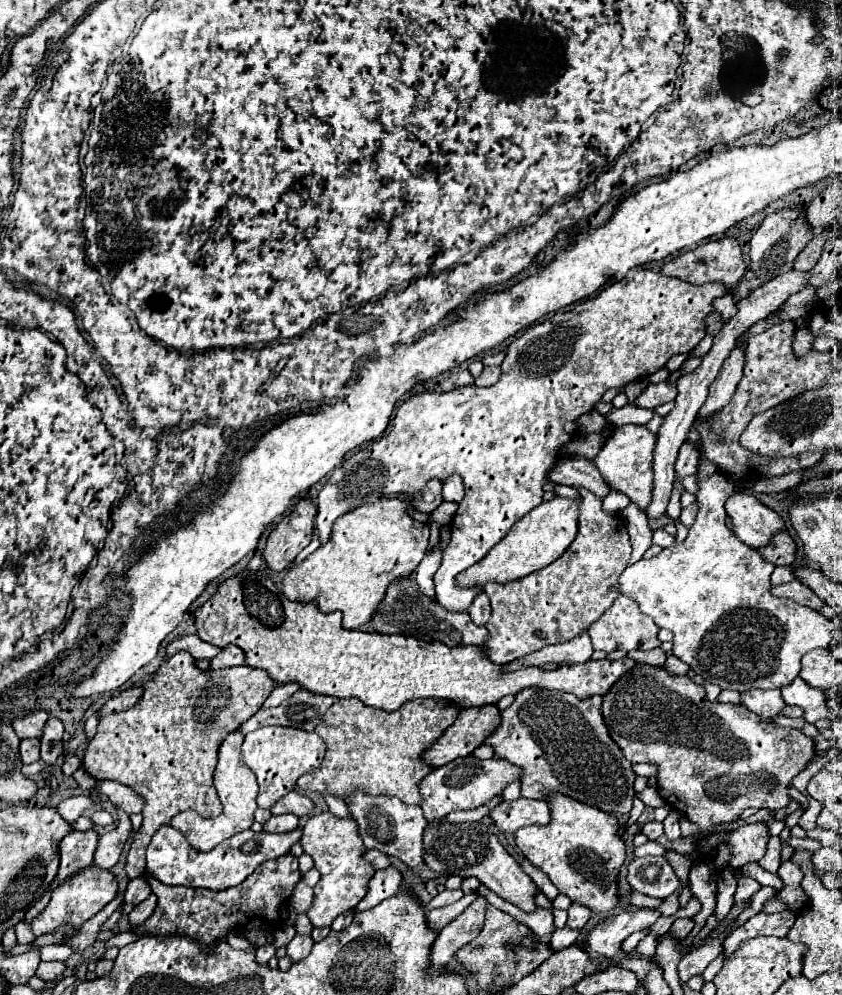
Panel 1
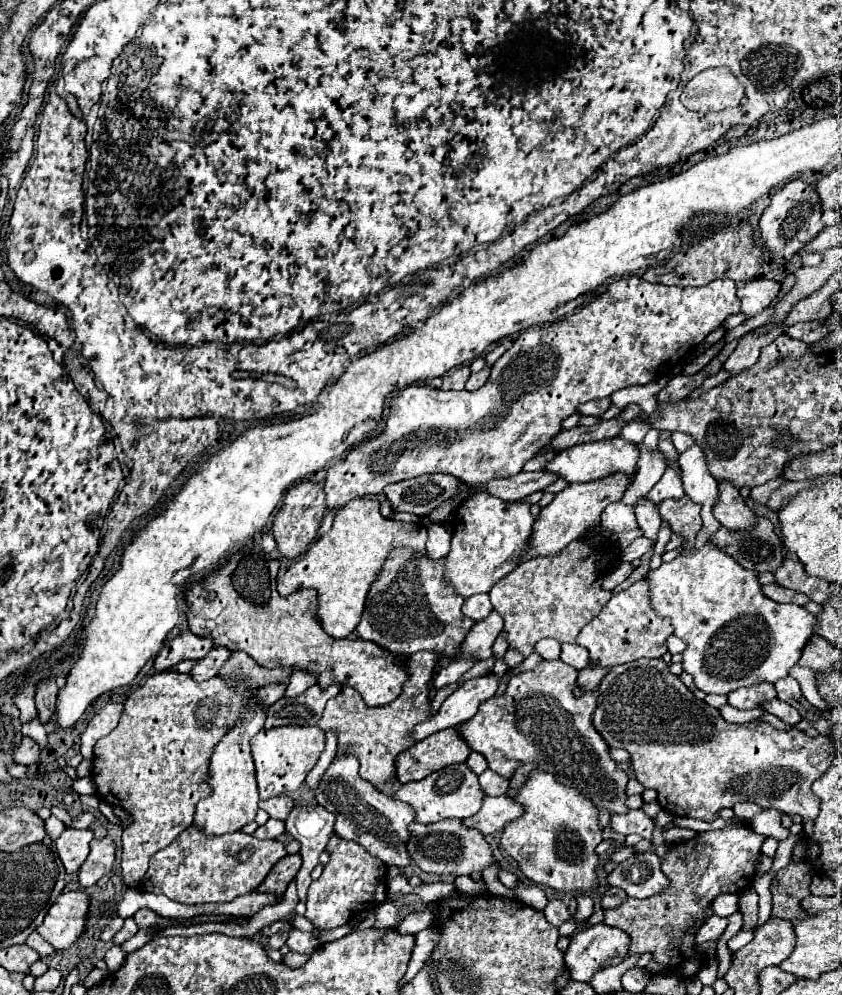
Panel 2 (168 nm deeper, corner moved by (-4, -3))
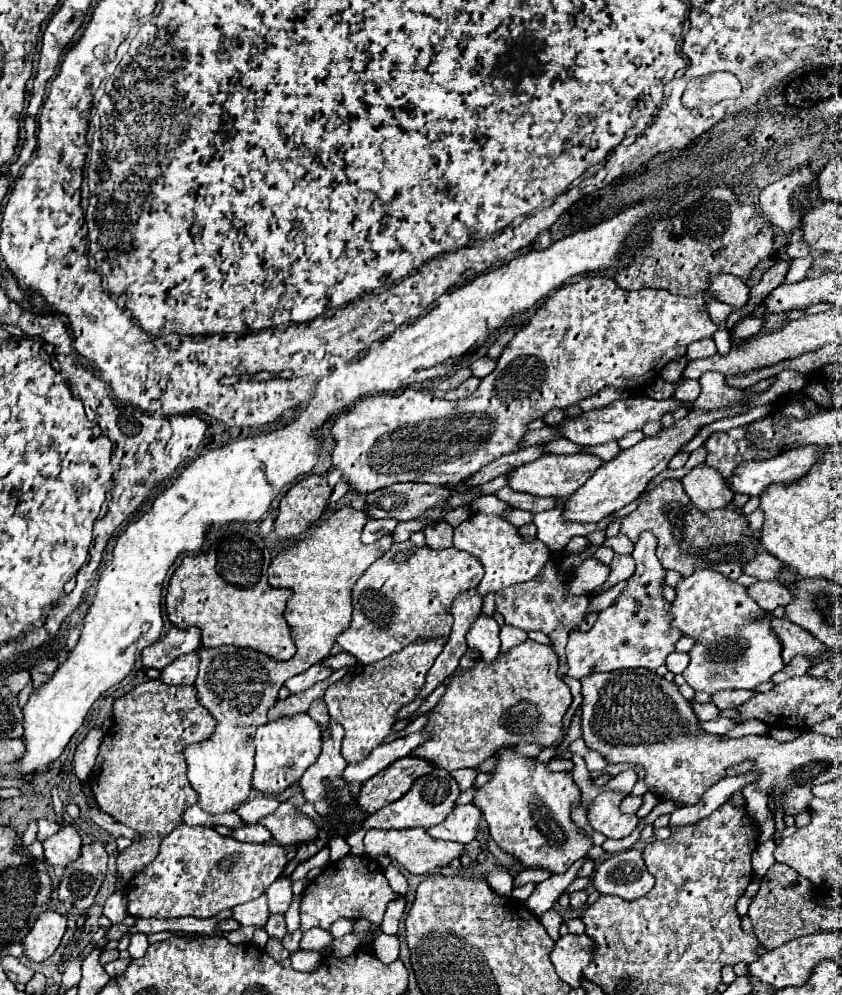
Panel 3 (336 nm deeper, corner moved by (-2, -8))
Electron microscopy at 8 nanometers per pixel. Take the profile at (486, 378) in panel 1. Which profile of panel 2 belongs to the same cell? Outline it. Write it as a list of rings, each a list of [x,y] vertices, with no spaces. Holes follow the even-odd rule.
[[[485,367],[485,369],[479,371],[479,373],[471,373],[469,381],[465,383],[465,389],[467,389],[467,391],[477,391],[479,387],[483,387],[483,385],[487,383],[487,379],[489,379],[489,367]]]

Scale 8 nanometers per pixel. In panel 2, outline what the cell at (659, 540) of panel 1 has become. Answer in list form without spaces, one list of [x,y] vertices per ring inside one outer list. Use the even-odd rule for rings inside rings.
[[[636,538],[627,548],[622,550],[621,560],[624,562],[631,562],[633,559],[641,559],[641,557],[648,551],[653,550],[655,544],[645,538]]]

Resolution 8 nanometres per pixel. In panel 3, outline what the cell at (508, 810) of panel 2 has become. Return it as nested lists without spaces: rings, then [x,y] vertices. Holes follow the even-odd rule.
[[[463,804],[463,806],[457,806],[443,824],[437,824],[427,832],[441,840],[469,844],[477,838],[481,824],[483,824],[483,812],[475,804]]]

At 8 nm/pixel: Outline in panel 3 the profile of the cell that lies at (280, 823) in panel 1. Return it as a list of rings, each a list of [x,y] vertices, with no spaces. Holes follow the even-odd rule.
[[[255,824],[255,826],[245,826],[239,830],[233,830],[233,838],[237,838],[239,842],[265,844],[265,842],[271,842],[271,832],[263,824]]]

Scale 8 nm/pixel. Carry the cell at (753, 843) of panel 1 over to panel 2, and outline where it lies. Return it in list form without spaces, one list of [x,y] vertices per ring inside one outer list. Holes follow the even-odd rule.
[[[731,823],[725,829],[697,833],[689,841],[667,845],[667,855],[661,859],[661,871],[669,879],[669,885],[653,897],[627,899],[615,909],[605,909],[603,923],[611,925],[611,927],[617,927],[617,929],[625,931],[631,937],[627,955],[643,955],[643,953],[651,951],[653,961],[663,965],[665,971],[671,971],[671,973],[679,975],[681,979],[693,979],[699,973],[699,969],[705,965],[705,959],[697,951],[695,933],[701,929],[701,923],[705,923],[711,917],[709,915],[709,905],[713,903],[715,897],[719,897],[723,893],[739,893],[739,891],[743,891],[745,887],[751,885],[751,883],[739,883],[739,881],[747,881],[755,875],[755,863],[761,855],[761,843],[763,841],[765,841],[765,837],[757,835],[751,827]]]

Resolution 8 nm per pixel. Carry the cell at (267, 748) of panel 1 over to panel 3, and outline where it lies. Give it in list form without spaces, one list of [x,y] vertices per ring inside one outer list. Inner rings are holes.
[[[297,714],[293,718],[281,718],[257,728],[255,734],[255,772],[253,788],[261,794],[279,794],[291,784],[299,782],[303,772],[315,764],[321,752],[323,736],[319,724],[309,714]]]

